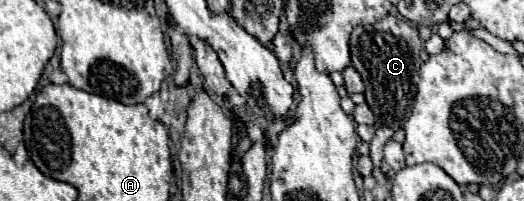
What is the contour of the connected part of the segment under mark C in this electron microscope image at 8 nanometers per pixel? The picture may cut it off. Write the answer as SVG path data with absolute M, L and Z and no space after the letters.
M385 16L383 20L369 26L357 26L351 34L351 64L365 82L365 100L375 114L375 138L369 142L369 146L371 146L371 160L375 166L373 174L379 184L385 184L385 176L379 170L383 158L383 144L393 136L395 130L399 130L405 124L409 112L413 110L413 100L419 82L421 50L423 40L419 44L417 28L395 16Z

